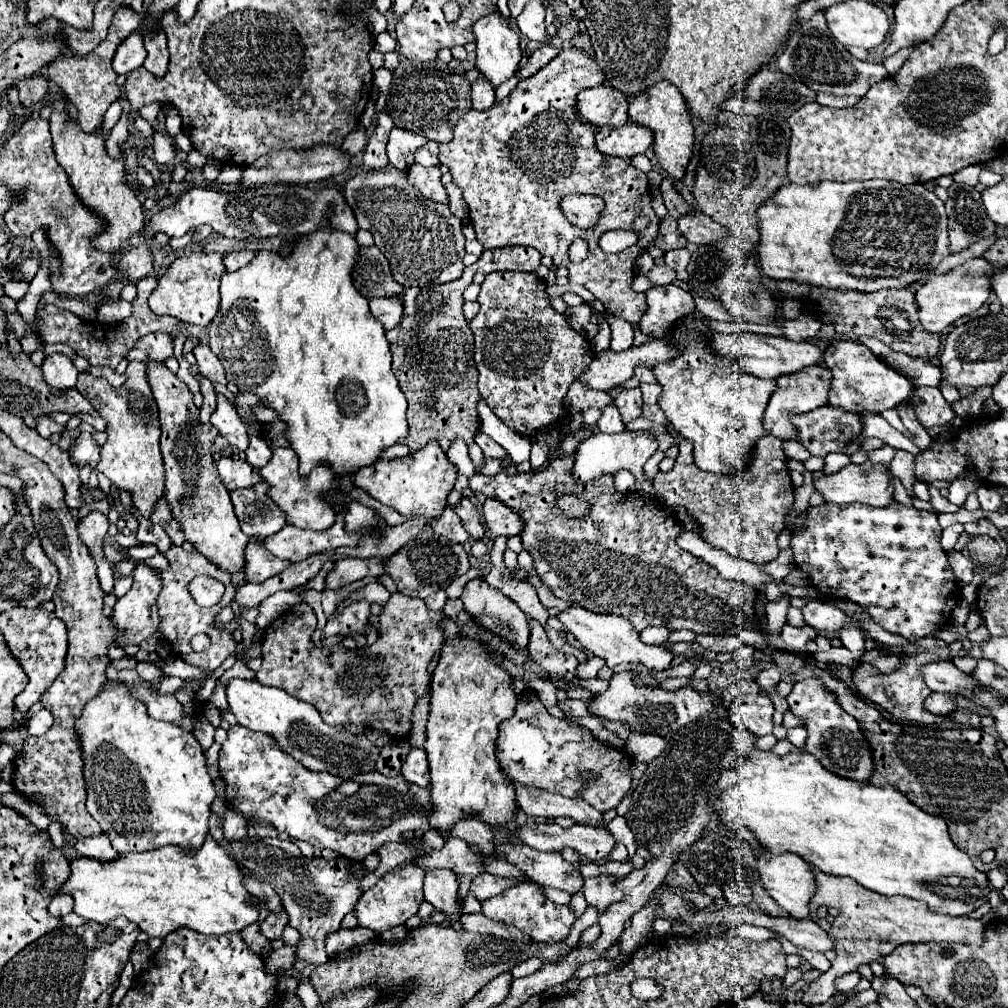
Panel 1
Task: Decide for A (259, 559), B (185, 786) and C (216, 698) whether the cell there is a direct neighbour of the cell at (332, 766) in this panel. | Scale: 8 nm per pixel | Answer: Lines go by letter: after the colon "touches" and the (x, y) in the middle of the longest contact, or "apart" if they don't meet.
A: apart
B: apart
C: touches (226, 697)

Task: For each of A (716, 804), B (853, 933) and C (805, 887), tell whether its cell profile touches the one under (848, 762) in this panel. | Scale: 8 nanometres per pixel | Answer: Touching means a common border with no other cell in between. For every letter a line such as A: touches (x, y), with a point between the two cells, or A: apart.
A: touches (832, 771)
B: apart
C: apart

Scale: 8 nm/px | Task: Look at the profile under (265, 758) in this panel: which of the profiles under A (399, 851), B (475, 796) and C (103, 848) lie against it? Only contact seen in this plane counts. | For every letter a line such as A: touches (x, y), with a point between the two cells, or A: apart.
A: touches (387, 843)
B: touches (431, 807)
C: apart

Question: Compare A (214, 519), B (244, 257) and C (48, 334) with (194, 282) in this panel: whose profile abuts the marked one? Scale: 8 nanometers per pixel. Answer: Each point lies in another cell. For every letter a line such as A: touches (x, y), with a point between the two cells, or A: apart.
A: apart
B: touches (224, 263)
C: touches (157, 313)

